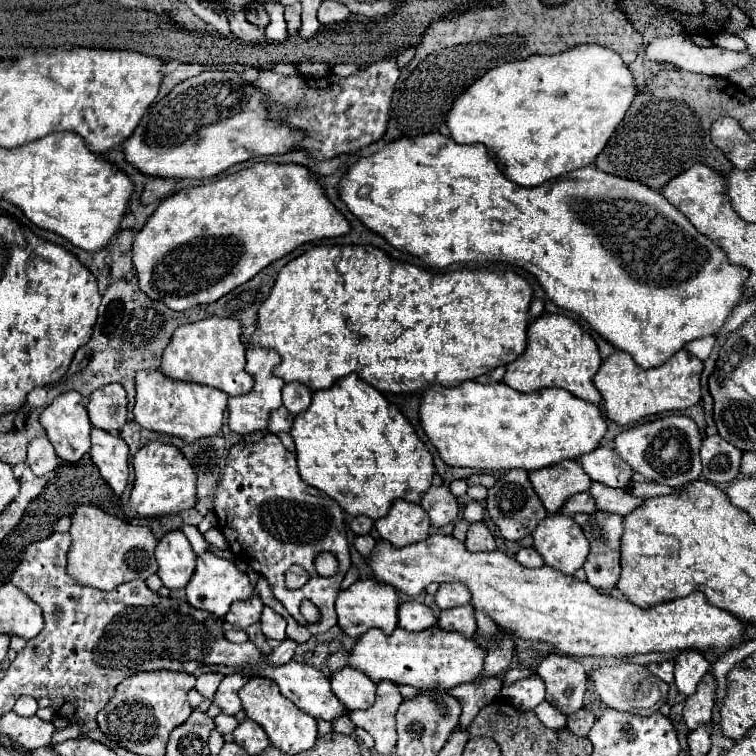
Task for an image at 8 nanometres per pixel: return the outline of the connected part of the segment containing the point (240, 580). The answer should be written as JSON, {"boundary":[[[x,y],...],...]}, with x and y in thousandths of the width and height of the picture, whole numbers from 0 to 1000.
{"boundary":[[[266,731],[261,737],[261,753],[255,758],[255,766],[247,771],[245,782],[247,782],[250,800],[269,806],[274,811],[282,811],[287,816],[298,816],[306,798],[324,795],[324,792],[332,792],[335,787],[343,787],[340,776],[332,771],[332,766],[327,763],[324,755],[319,755],[308,742],[292,739],[282,731]]]}

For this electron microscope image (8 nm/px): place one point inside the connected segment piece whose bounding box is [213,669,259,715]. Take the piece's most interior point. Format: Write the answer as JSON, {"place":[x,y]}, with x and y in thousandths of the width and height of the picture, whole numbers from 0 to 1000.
{"place":[299,922]}

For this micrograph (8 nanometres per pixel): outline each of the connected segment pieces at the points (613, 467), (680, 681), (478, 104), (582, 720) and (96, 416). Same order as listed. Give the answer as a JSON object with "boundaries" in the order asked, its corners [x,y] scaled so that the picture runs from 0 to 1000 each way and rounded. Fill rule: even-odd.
{"boundaries":[[[[792,589],[782,599],[769,602],[763,610],[784,636],[806,644],[832,644],[835,639],[837,620],[832,620],[832,615],[827,615],[827,610],[821,610],[806,589]]],[[[903,861],[893,872],[893,906],[903,919],[917,919],[927,896],[938,888],[938,874],[922,861]]],[[[763,60],[747,70],[739,70],[739,73],[702,73],[702,75],[689,78],[689,81],[660,86],[657,91],[647,91],[647,97],[634,102],[626,112],[620,112],[620,118],[615,118],[615,123],[610,123],[610,128],[604,128],[604,134],[599,134],[599,144],[594,144],[594,155],[591,155],[591,168],[594,168],[597,184],[602,184],[604,189],[636,189],[636,192],[642,192],[644,200],[657,210],[663,226],[668,229],[668,234],[673,234],[673,239],[679,239],[689,247],[708,247],[708,245],[716,245],[726,237],[742,234],[745,229],[753,229],[758,224],[782,218],[784,210],[803,192],[806,181],[813,176],[816,165],[821,163],[821,155],[827,152],[827,147],[837,136],[837,128],[840,128],[840,99],[835,97],[832,89],[827,89],[821,83],[821,75],[816,70],[811,70],[808,65],[795,62],[795,60]]],[[[766,938],[755,946],[750,946],[750,962],[761,972],[776,972],[787,954],[790,954],[790,946],[779,938]]],[[[144,507],[128,515],[115,533],[123,565],[155,573],[168,557],[168,520],[157,507]]]]}

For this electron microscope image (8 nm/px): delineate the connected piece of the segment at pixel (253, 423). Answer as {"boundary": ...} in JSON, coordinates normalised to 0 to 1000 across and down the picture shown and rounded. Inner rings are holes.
{"boundary":[[[327,459],[327,491],[335,496],[337,509],[324,522],[303,525],[303,562],[311,573],[327,575],[327,573],[335,573],[335,570],[353,570],[356,546],[374,536],[372,515],[374,515],[377,504],[372,504],[372,499],[364,496],[366,483],[369,483],[369,467],[364,462]]]}

